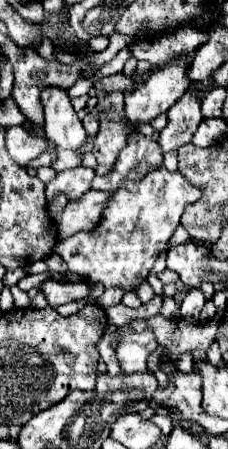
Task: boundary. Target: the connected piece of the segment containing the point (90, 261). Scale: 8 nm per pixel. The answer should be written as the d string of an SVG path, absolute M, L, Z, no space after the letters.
M165 167L155 169L137 181L123 181L119 191L111 195L99 227L91 233L75 233L65 241L57 241L55 253L61 255L63 261L67 261L69 271L83 277L87 285L135 291L145 283L153 263L167 249L185 205L195 203L199 197L201 191L189 185L179 171L169 173Z

